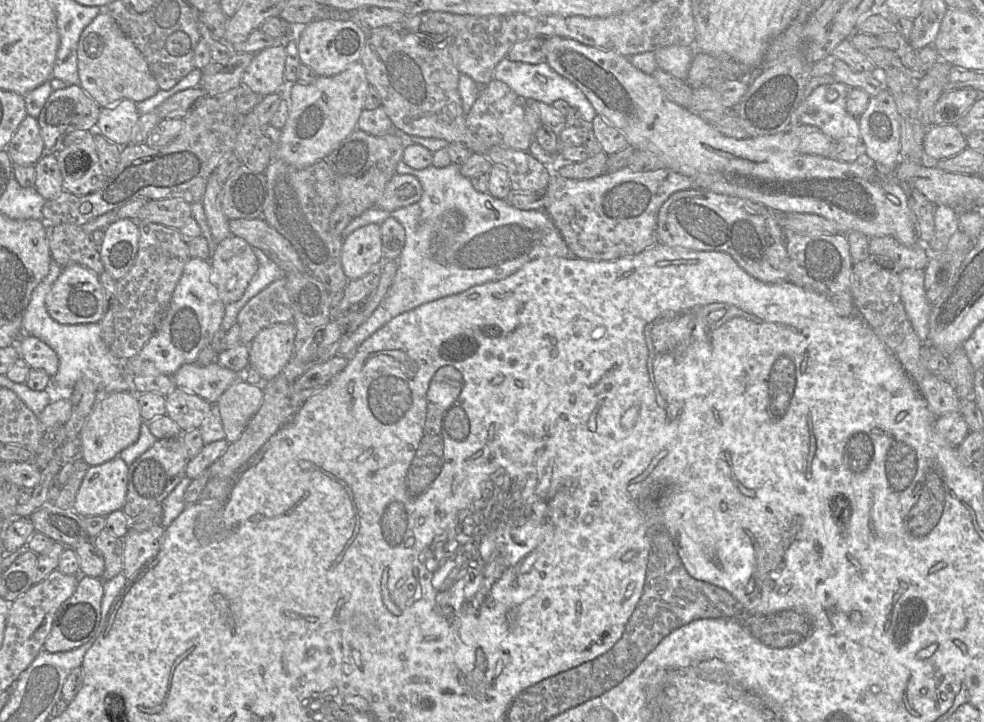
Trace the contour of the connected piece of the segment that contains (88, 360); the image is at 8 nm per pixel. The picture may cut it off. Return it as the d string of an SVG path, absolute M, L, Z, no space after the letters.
M51 261L48 275L37 285L22 319L22 332L39 338L49 345L59 358L59 369L52 379L55 398L70 391L82 378L91 379L100 392L131 391L131 379L124 376L121 361L102 339L99 323L60 324L48 313L45 298L62 272L62 267Z

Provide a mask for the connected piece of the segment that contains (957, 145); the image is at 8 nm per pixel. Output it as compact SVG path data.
M956 125L929 127L923 139L923 153L926 159L939 161L951 158L967 148L967 137Z

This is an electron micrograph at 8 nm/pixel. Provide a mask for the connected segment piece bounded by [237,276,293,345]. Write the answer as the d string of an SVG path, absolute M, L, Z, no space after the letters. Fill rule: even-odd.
M284 276L251 298L241 309L237 317L240 341L249 345L264 328L292 320L291 301Z

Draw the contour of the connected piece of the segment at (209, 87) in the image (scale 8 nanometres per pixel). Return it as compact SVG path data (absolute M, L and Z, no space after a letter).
M234 53L226 65L211 62L202 69L197 87L204 89L208 96L225 93L242 84L243 73L252 61L255 53Z

